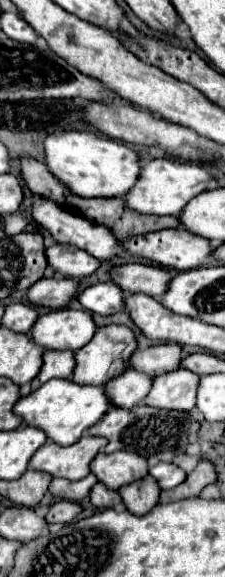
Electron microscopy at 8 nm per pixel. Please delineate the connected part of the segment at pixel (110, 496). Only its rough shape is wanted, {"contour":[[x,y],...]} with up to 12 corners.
{"contour":[[101,483],[93,485],[89,497],[97,509],[117,507],[117,491]]}

